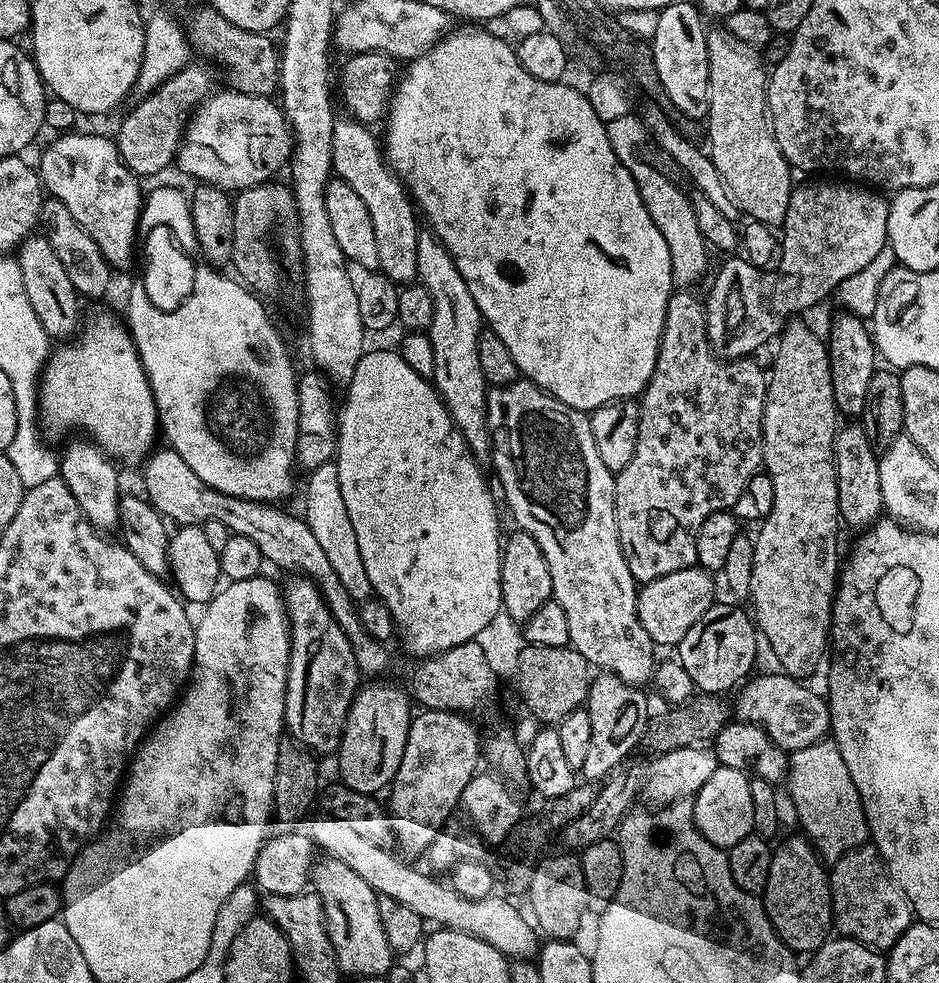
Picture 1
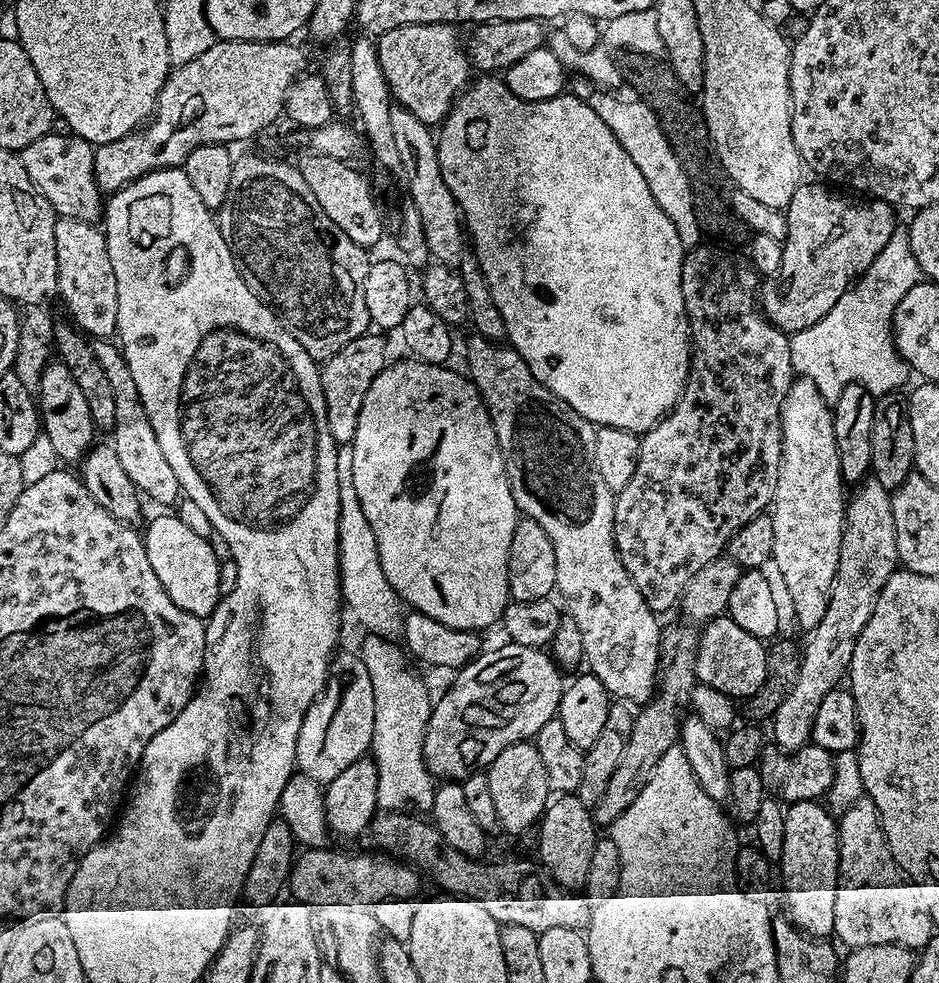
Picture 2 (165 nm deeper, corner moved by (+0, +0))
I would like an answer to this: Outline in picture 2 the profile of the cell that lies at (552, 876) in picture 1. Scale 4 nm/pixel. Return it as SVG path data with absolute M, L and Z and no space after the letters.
M560 794L549 803L544 810L544 815L538 821L540 828L540 856L538 860L543 867L548 869L549 874L560 885L569 890L580 890L586 885L586 874L590 874L590 857L594 854L594 846L598 839L598 825L592 819L589 805L583 804L575 794Z

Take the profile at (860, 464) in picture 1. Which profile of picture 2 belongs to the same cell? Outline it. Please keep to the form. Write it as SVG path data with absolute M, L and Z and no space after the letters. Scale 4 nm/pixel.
M874 478L857 483L855 488L856 493L853 496L851 493L846 500L844 533L838 558L838 570L832 579L826 614L807 633L808 641L803 641L800 669L798 670L798 678L794 682L794 690L790 690L790 694L786 694L782 706L778 706L778 710L770 718L770 725L772 724L771 743L781 752L796 752L799 748L804 748L810 743L814 714L822 698L826 694L830 694L830 690L837 688L845 679L856 639L858 634L862 632L862 626L872 617L872 607L876 604L880 587L887 582L889 574L897 571L898 568L896 531L894 530L892 497L889 489L884 488L882 482L878 482Z

